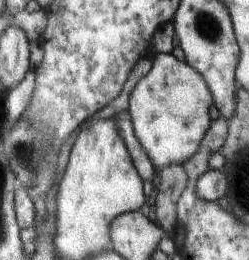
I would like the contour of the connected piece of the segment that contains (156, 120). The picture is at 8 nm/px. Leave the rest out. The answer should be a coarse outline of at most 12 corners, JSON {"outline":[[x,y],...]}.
{"outline":[[151,54],[128,112],[155,171],[203,144],[207,80]]}

